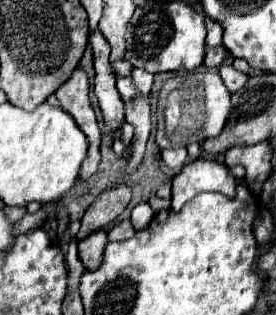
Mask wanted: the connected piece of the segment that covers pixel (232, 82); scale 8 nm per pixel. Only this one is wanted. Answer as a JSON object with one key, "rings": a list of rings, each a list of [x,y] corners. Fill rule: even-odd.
{"rings":[[[222,65],[222,67],[220,67],[220,77],[222,77],[224,85],[226,85],[232,93],[238,91],[238,89],[242,89],[244,83],[248,81],[248,75],[236,71],[232,65]]]}

